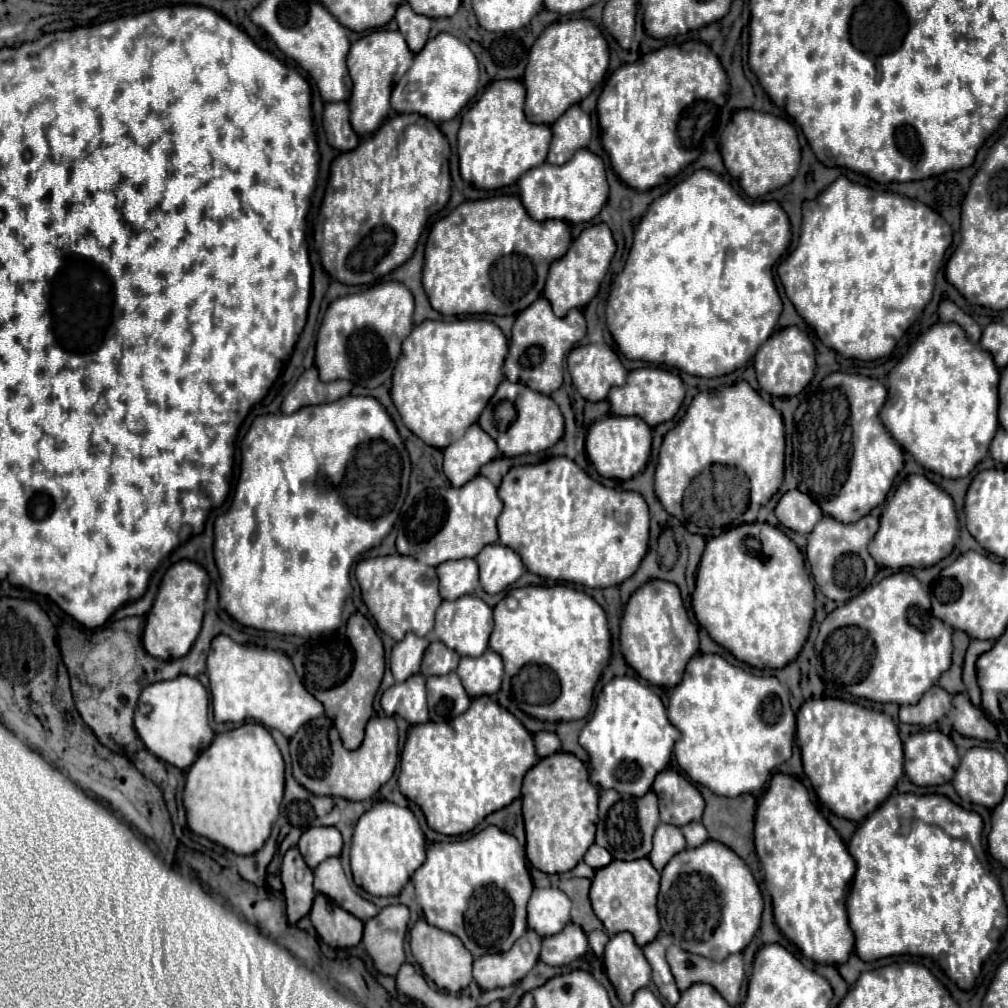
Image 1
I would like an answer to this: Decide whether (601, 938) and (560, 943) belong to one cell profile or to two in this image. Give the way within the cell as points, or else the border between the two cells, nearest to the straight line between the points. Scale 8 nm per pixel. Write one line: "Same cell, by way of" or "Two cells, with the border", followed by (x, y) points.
Two cells, with the border (586, 934), (588, 938), (588, 945), (590, 946), (589, 952)

